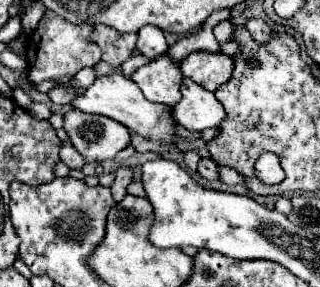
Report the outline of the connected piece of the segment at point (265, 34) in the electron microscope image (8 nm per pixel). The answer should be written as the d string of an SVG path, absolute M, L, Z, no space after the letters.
M260 18L248 20L248 22L246 22L246 28L248 28L248 32L252 34L252 38L254 38L258 44L268 44L270 38L272 38L272 34L274 34L274 30L272 30L264 20L260 20Z

